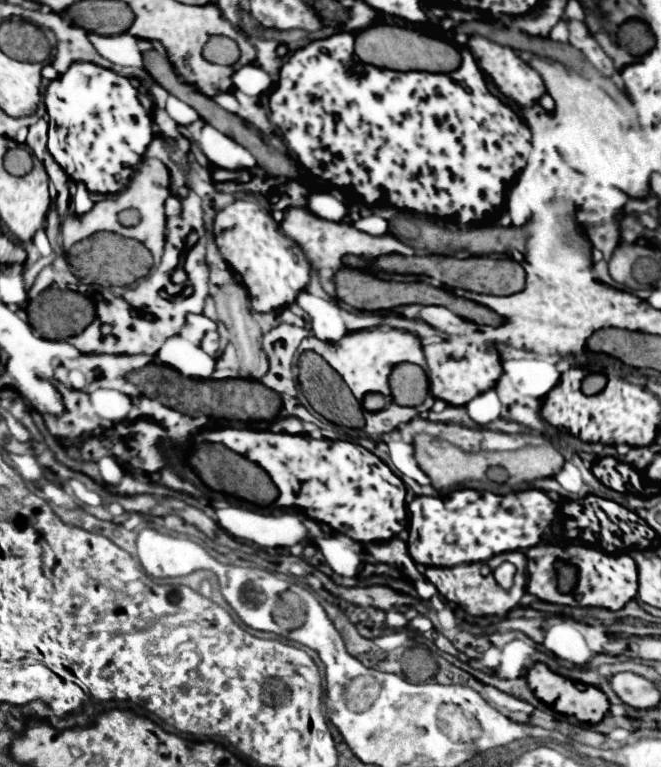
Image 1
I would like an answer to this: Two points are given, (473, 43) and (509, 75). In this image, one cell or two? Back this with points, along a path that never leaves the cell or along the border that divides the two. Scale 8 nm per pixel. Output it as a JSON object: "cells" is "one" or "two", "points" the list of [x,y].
{"cells":"one","points":[[493,58]]}

